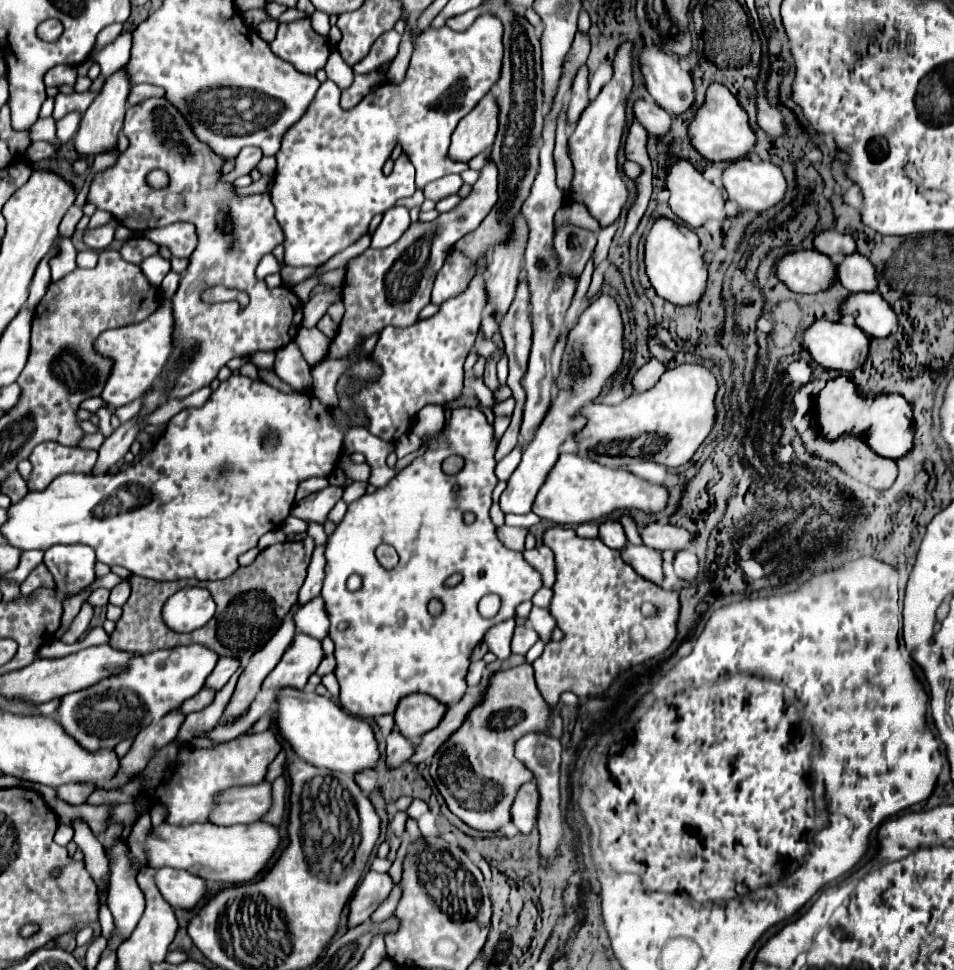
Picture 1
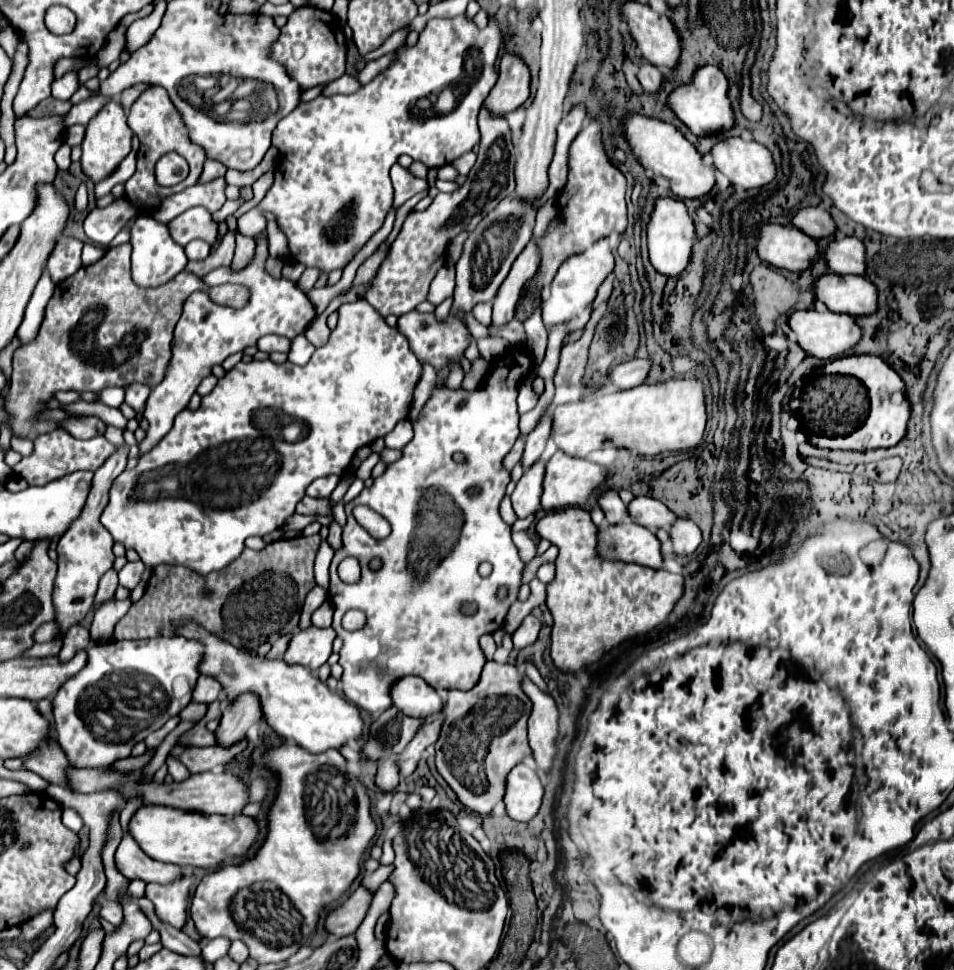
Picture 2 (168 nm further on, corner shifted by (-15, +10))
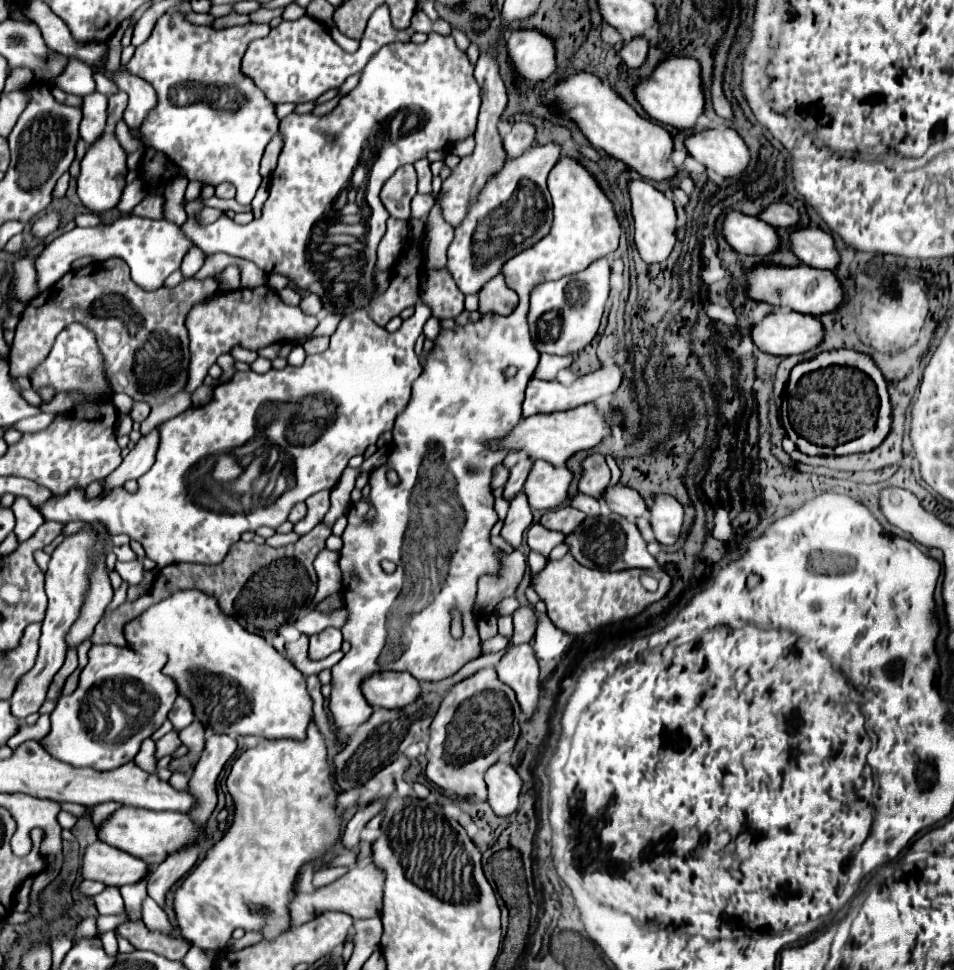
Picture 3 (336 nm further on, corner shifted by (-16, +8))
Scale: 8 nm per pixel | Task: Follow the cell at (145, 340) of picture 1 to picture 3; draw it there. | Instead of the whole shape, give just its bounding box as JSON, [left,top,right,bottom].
[130,402,150,422]

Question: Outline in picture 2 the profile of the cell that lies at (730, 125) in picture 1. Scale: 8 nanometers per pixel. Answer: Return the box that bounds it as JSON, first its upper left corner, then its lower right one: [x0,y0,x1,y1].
[669,66,735,136]

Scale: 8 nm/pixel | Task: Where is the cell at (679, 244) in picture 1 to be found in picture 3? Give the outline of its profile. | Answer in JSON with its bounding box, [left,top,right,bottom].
[628,180,676,264]

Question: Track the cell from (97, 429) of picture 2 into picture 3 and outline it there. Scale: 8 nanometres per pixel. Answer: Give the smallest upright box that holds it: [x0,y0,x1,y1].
[14,414,54,434]

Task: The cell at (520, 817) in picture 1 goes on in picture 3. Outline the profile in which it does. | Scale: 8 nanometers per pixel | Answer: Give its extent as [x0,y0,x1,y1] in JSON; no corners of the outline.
[484,762,522,816]

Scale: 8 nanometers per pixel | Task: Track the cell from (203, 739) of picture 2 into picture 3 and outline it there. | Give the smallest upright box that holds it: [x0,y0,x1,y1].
[156,730,180,758]

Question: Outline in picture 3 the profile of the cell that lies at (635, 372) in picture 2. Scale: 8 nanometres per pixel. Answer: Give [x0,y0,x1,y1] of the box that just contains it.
[522,366,622,418]

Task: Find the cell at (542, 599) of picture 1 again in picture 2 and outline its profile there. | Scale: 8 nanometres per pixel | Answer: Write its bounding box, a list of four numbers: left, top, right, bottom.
[537,564,555,584]

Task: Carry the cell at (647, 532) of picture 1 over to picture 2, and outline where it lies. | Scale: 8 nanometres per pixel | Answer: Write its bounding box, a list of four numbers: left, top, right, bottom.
[629,496,677,530]

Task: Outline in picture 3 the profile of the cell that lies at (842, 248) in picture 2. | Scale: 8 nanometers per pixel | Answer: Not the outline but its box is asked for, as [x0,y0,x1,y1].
[790,228,838,270]

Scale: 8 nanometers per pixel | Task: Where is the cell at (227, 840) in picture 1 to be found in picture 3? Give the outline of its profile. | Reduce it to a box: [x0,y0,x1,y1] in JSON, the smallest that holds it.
[98,806,204,866]

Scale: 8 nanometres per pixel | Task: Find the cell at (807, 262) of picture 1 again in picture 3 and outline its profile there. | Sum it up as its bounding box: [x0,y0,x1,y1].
[722,212,780,256]

